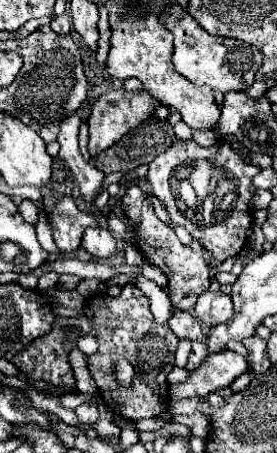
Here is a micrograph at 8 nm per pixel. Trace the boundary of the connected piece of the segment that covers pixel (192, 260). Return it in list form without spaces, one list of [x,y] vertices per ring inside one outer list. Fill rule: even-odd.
[[[130,186],[126,190],[126,194],[122,196],[122,210],[126,214],[128,220],[132,220],[136,224],[136,246],[138,250],[144,254],[144,258],[156,262],[154,266],[158,266],[170,284],[170,302],[174,304],[174,308],[178,310],[192,310],[196,304],[196,298],[208,290],[210,280],[210,266],[204,262],[204,246],[202,242],[198,242],[196,238],[186,246],[182,246],[182,242],[178,240],[178,236],[174,234],[174,230],[170,226],[166,226],[156,214],[154,208],[148,204],[144,192],[138,186]]]

